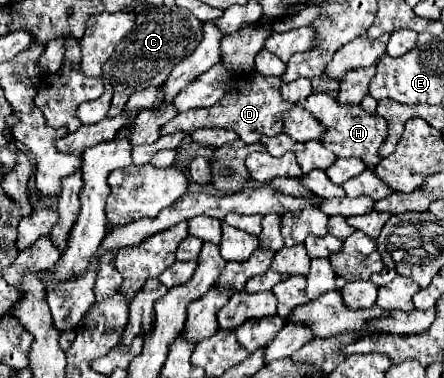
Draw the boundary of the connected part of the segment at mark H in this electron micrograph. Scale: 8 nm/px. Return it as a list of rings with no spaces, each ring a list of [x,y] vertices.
[[[311,94],[301,102],[325,128],[323,142],[325,146],[341,146],[341,156],[343,158],[361,158],[367,162],[367,166],[377,166],[381,162],[379,148],[387,138],[387,120],[379,114],[369,114],[363,110],[361,104],[351,106],[351,104],[339,104],[333,96],[329,94]]]

